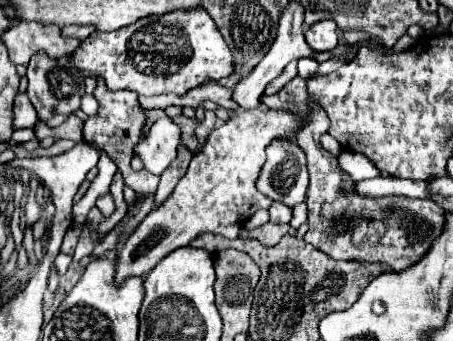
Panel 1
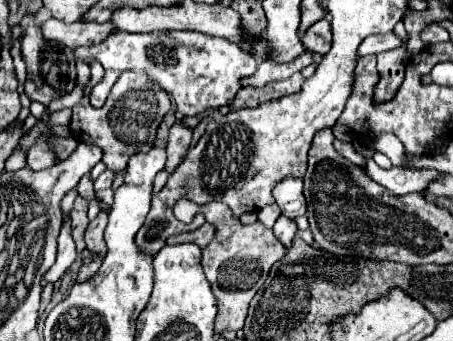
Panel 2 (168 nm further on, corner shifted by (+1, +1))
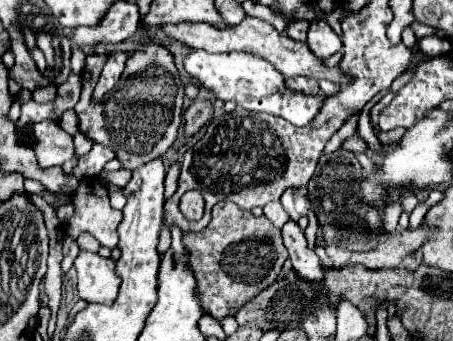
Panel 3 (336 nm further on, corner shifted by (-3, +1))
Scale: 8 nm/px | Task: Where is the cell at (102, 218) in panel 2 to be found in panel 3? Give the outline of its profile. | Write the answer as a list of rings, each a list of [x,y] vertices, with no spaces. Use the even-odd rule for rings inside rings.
[[[81,178],[77,190],[71,193],[71,203],[75,212],[64,225],[66,235],[77,240],[79,234],[89,232],[101,246],[117,246],[117,226],[121,224],[123,212],[111,208],[109,192],[99,178]]]

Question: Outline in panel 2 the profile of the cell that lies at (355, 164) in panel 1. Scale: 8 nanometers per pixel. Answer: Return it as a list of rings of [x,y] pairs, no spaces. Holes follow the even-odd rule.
[[[367,158],[365,174],[369,174],[371,180],[375,180],[377,184],[385,186],[387,190],[391,190],[399,196],[407,194],[407,192],[423,192],[427,188],[429,180],[433,180],[437,176],[435,170],[409,170],[409,168],[383,170],[375,164],[373,158]]]

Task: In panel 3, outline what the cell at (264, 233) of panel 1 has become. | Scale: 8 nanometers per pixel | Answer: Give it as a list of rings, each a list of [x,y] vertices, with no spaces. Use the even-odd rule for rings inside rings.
[[[229,200],[213,206],[213,218],[203,232],[185,232],[183,246],[189,254],[187,262],[197,282],[197,298],[201,300],[203,310],[215,320],[235,314],[241,304],[271,286],[287,260],[281,230],[265,216],[257,218]]]

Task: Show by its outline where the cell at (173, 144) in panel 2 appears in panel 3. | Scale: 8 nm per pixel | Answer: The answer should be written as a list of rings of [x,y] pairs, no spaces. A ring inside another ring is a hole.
[[[195,100],[185,110],[185,136],[191,138],[201,126],[213,118],[213,104],[209,100]]]

